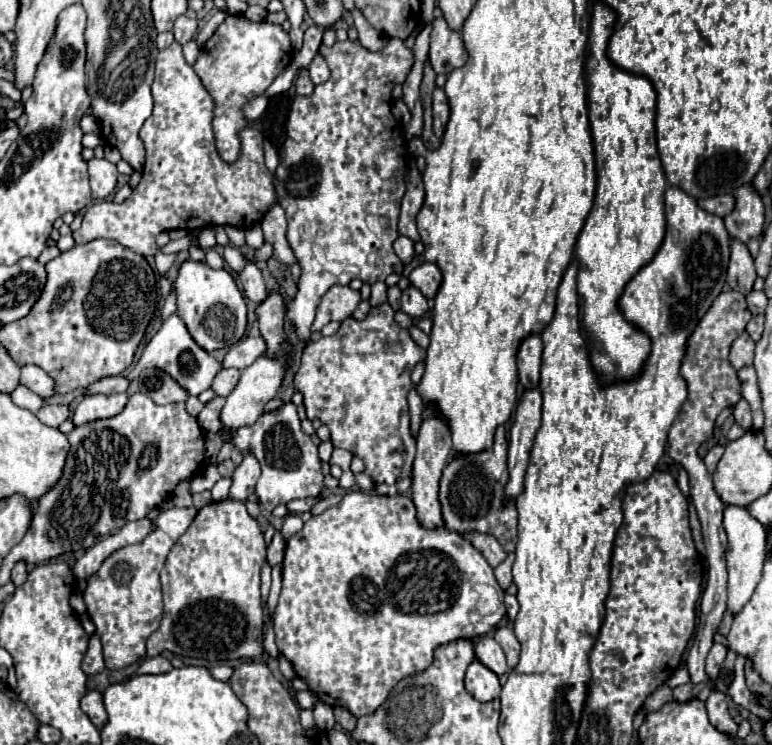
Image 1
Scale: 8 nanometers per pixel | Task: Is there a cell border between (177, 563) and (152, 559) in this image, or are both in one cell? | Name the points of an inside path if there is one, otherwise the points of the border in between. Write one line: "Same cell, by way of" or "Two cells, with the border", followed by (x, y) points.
Two cells, with the border (148, 639), (160, 627), (163, 618), (163, 594), (159, 579), (160, 572), (166, 563), (172, 546), (186, 532), (194, 516), (198, 514), (198, 510)

